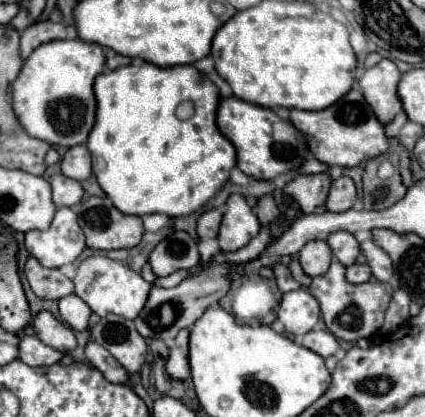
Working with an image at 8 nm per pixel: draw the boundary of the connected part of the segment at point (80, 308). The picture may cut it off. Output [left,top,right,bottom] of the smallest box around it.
[58,295,92,331]

